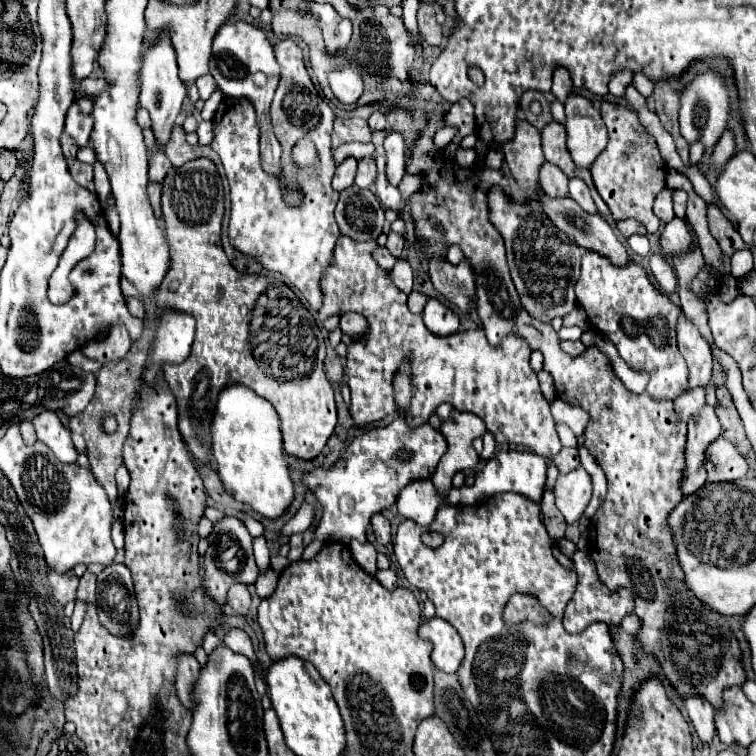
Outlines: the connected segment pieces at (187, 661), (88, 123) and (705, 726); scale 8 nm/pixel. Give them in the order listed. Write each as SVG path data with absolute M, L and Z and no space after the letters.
M179 656L179 666L177 666L177 694L179 700L189 706L193 700L189 700L189 692L193 692L193 680L197 680L197 672L201 670L199 662L193 656Z
M71 104L65 116L65 132L71 134L79 146L87 146L91 130L93 130L93 116L81 112L77 104Z
M693 696L693 698L687 698L685 700L685 708L689 712L689 720L699 736L699 740L703 744L711 744L713 742L713 736L715 736L715 724L713 724L713 718L715 718L715 710L709 708L709 702L703 700L701 696Z

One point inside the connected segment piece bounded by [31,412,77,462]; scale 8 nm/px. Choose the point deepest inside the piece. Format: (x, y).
(48, 428)

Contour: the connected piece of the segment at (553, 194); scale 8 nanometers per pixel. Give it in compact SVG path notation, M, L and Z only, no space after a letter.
M543 164L541 168L541 186L549 198L565 198L569 196L567 190L569 178L553 164Z

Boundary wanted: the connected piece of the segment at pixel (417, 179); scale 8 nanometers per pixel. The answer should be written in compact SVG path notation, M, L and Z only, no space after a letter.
M406 174L403 177L402 181L398 186L402 196L401 212L404 211L408 198L419 189L421 180L423 180L423 176L421 175L415 176L415 175Z

